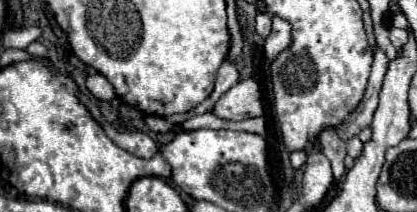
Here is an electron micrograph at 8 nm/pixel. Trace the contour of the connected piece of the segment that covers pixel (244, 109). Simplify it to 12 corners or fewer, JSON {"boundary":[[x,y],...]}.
{"boundary":[[253,78],[235,84],[213,106],[223,120],[263,116]]}

